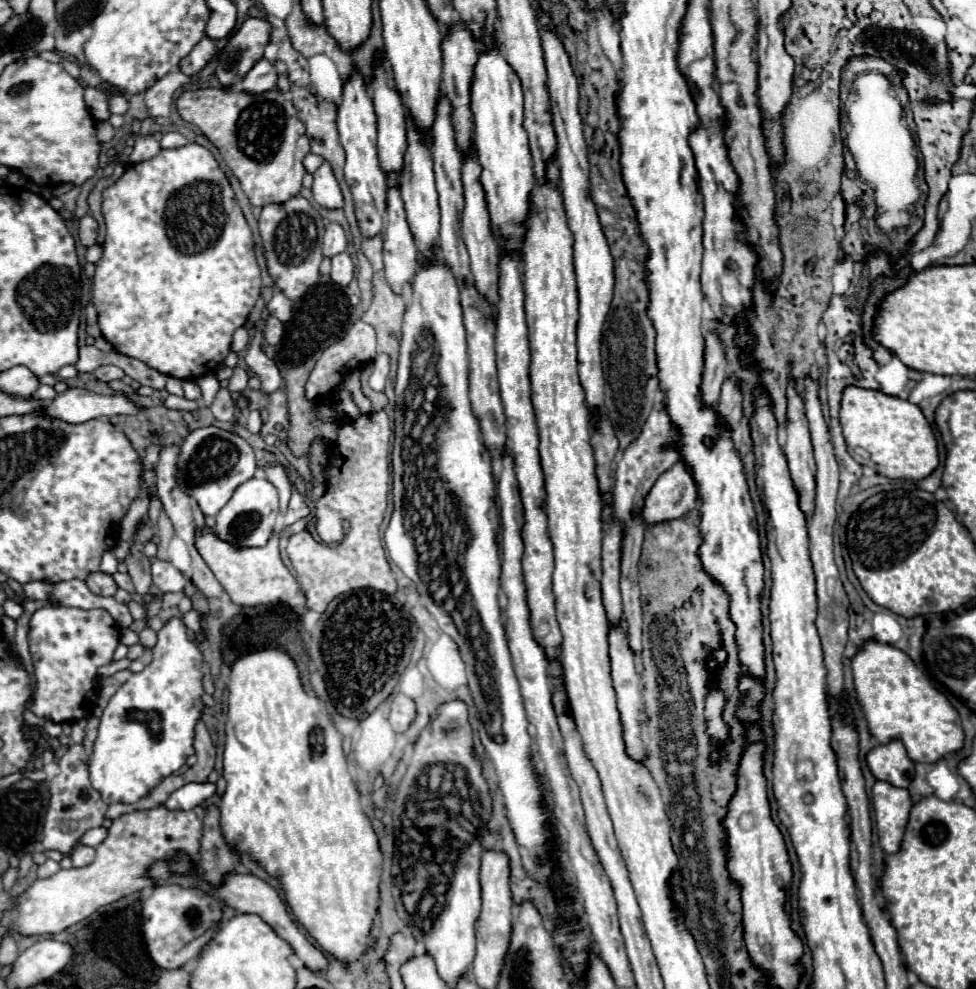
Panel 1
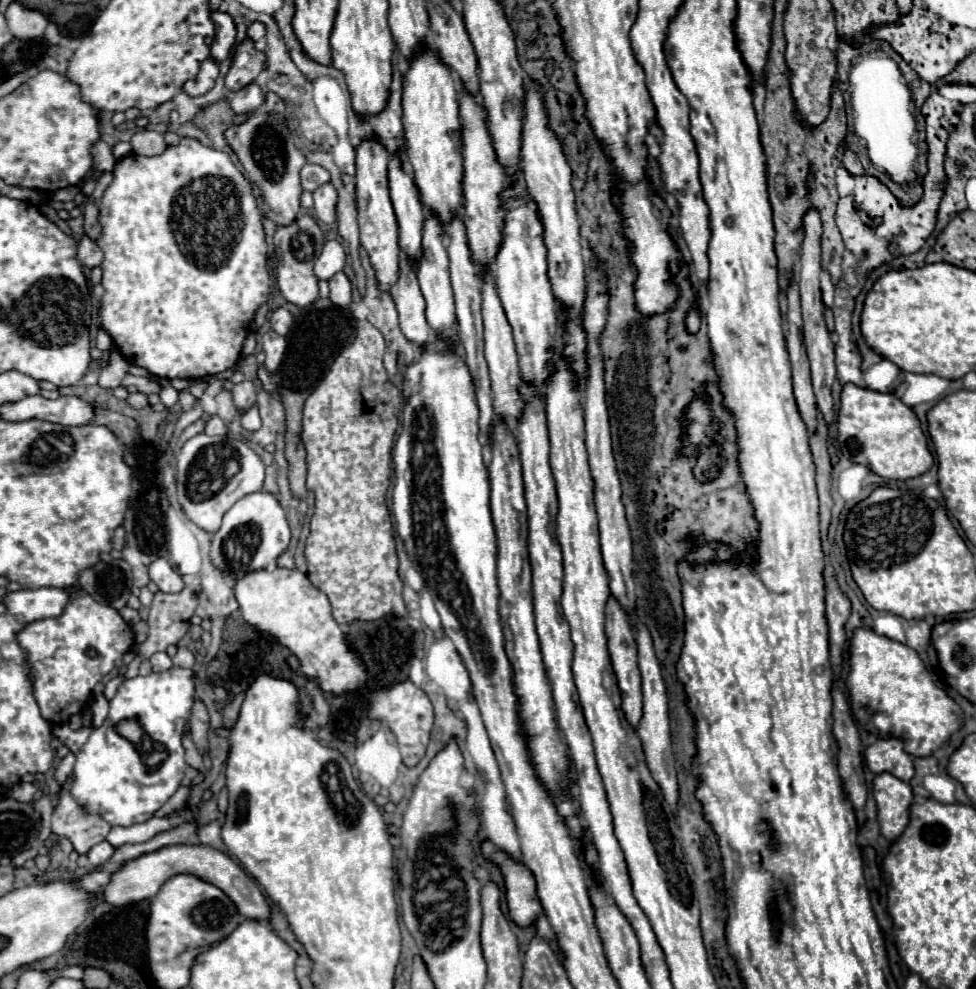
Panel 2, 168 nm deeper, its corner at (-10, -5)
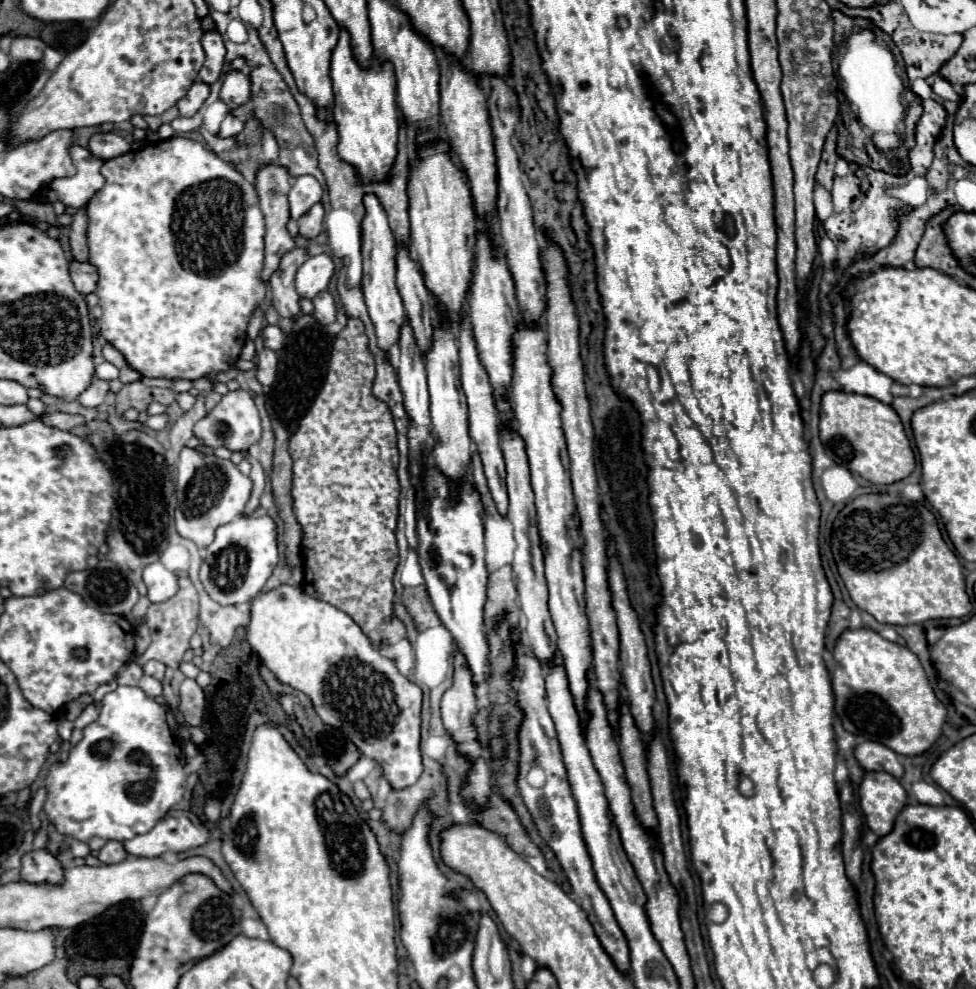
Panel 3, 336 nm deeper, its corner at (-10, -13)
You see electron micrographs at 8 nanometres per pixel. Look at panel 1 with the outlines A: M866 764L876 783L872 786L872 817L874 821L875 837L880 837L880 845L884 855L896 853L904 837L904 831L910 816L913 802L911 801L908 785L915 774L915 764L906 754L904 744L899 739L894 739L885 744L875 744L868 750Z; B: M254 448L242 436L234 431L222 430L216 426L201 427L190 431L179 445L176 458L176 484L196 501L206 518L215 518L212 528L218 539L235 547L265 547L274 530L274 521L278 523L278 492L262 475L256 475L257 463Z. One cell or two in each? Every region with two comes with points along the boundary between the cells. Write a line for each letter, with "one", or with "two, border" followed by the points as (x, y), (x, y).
A: two, border (877, 780), (887, 780), (896, 786), (907, 788)
B: two, border (253, 477), (242, 482), (233, 491), (215, 517)

